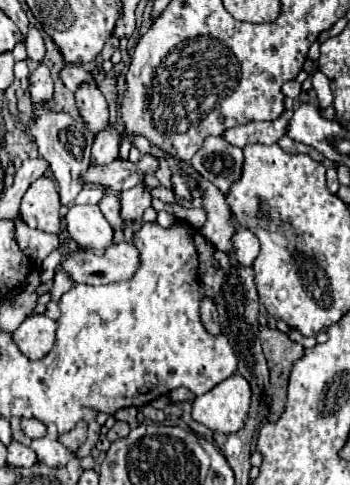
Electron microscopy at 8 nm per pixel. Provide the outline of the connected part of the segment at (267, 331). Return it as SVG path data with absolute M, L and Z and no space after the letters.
M268 325L260 327L260 341L270 367L270 383L274 387L272 407L268 415L268 421L274 423L280 419L284 411L288 377L294 361L298 361L304 355L304 347L300 343L294 343L286 333L280 333L278 329L270 329Z

